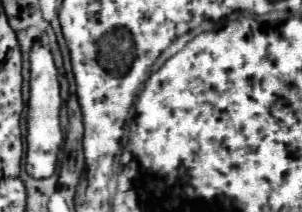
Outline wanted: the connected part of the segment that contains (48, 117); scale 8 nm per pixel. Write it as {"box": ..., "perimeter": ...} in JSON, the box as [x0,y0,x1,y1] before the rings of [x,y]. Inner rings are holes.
{"box":[26,42,62,178],"perimeter":[[[36,42],[30,56],[30,100],[28,100],[28,136],[26,136],[26,172],[32,178],[50,178],[56,170],[56,158],[62,146],[60,126],[60,84],[56,76],[56,66],[50,50]]]}

